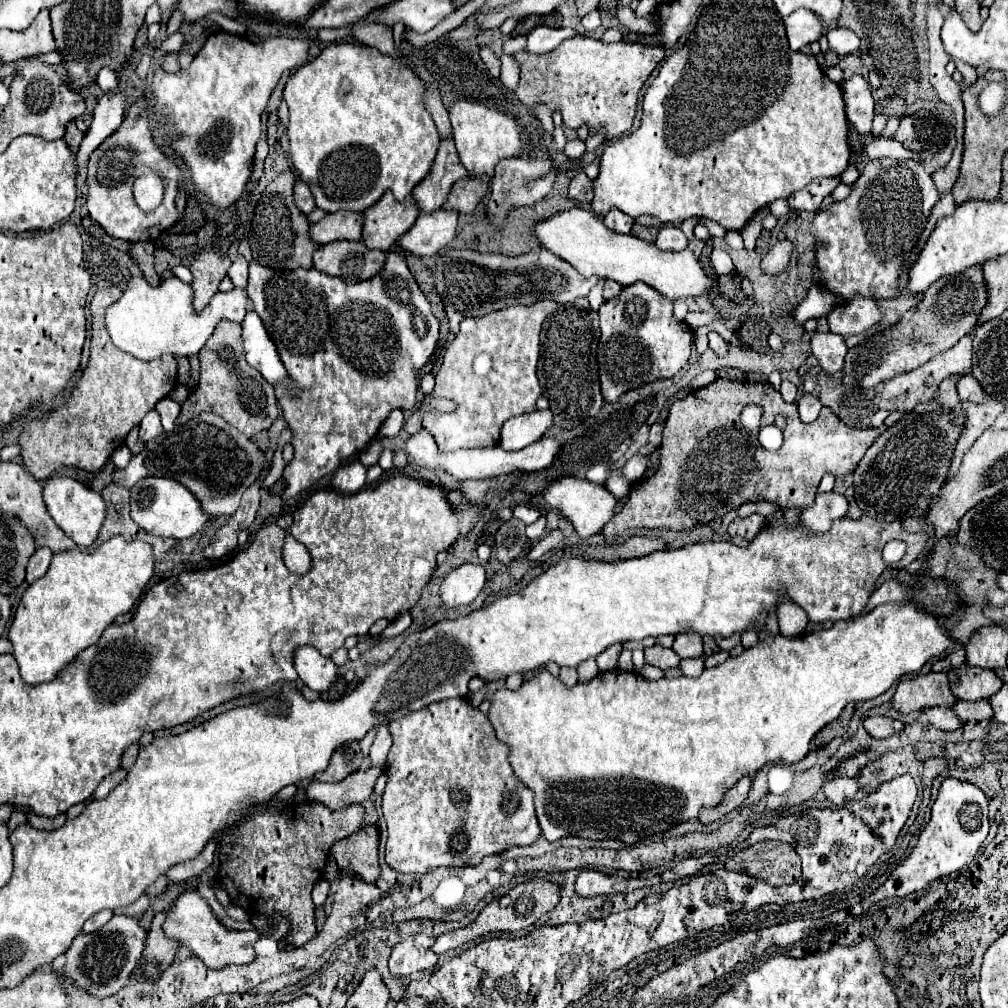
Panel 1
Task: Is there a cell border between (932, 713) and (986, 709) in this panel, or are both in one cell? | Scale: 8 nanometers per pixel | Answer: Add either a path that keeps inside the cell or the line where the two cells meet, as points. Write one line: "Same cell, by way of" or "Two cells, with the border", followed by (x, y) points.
Two cells, with the border (953, 707), (953, 711), (956, 713), (956, 716), (958, 716), (958, 718), (960, 718), (960, 720), (963, 721), (963, 723)

